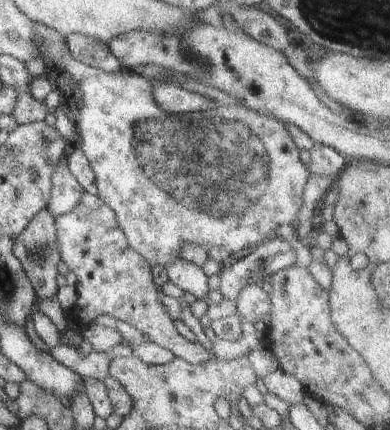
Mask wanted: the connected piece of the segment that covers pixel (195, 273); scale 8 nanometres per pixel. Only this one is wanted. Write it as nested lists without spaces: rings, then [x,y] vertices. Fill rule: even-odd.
[[[172,257],[172,261],[166,267],[166,273],[169,281],[182,291],[194,295],[196,300],[203,301],[206,293],[209,293],[209,279],[203,273],[203,269],[188,263],[184,258]]]

